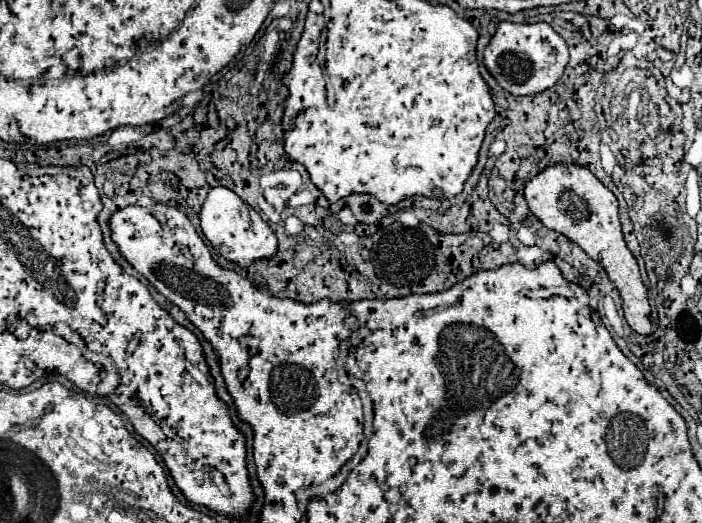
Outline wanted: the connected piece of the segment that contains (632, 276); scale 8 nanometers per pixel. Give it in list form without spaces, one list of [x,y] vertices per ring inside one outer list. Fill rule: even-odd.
[[[559,163],[557,167],[547,167],[539,175],[535,175],[525,185],[525,199],[531,213],[547,227],[557,233],[563,233],[573,243],[577,243],[591,259],[599,261],[609,279],[621,293],[625,319],[633,331],[639,335],[651,335],[655,325],[649,319],[649,299],[647,289],[641,281],[639,265],[633,253],[627,249],[621,223],[619,223],[619,205],[617,197],[587,169],[581,165],[565,165]]]

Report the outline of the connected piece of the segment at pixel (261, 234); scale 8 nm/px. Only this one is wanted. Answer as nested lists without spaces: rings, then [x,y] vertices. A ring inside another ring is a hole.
[[[213,187],[201,207],[201,231],[209,243],[229,261],[245,267],[257,259],[271,257],[277,251],[277,237],[261,215],[227,187]],[[245,209],[245,211],[243,211]]]

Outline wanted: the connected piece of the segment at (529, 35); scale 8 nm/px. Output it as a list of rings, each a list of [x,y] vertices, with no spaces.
[[[501,21],[491,37],[483,63],[493,79],[511,95],[537,95],[557,83],[569,61],[567,43],[549,23],[511,23]]]

